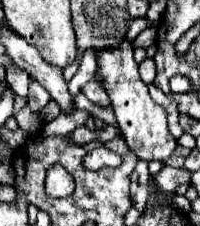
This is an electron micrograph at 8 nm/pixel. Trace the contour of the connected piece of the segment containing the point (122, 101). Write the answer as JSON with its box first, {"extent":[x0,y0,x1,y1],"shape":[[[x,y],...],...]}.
{"extent":[98,41,176,161],"shape":[[[122,41],[116,49],[102,51],[98,55],[98,67],[100,67],[98,71],[104,79],[104,87],[110,95],[114,115],[118,119],[118,125],[124,133],[128,147],[144,161],[152,161],[152,159],[166,161],[176,149],[176,139],[170,137],[170,129],[166,123],[166,111],[150,99],[148,87],[138,75],[138,65],[132,57],[130,43]]]}

